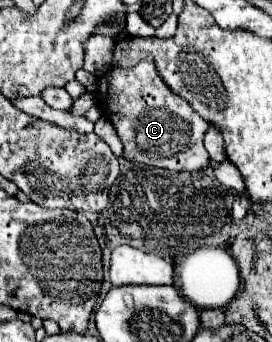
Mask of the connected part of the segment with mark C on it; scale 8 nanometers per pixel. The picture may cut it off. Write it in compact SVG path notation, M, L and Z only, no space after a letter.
M150 57L134 67L112 67L104 73L98 79L96 101L102 117L114 125L124 143L124 159L168 171L200 171L208 167L210 155L202 141L210 123L188 101L168 89Z

